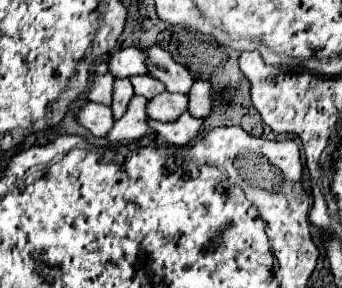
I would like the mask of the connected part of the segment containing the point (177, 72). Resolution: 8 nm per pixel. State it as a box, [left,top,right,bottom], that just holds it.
[149,47,197,93]

